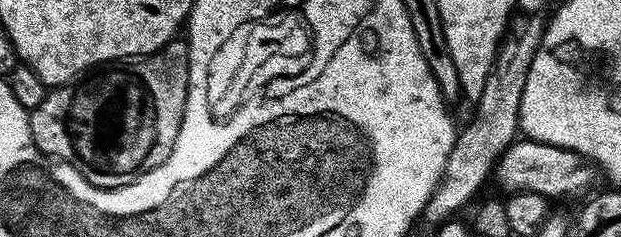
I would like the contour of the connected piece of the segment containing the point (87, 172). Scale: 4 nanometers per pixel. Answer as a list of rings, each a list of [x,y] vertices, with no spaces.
[[[176,37],[151,55],[112,61],[88,70],[72,82],[50,88],[45,101],[29,113],[31,141],[40,155],[52,155],[55,161],[71,161],[76,155],[80,159],[80,173],[94,187],[124,187],[137,177],[157,169],[157,165],[164,163],[169,153],[173,153],[188,93],[189,49],[186,38]]]

